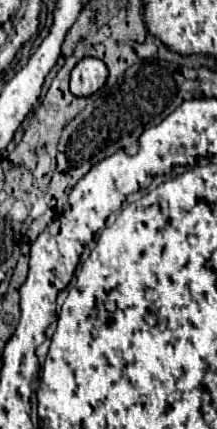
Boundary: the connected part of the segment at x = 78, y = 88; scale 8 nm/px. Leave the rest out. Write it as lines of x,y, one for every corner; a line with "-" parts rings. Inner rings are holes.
83,58
71,72
71,92
75,96
91,96
107,80
107,68
99,58

